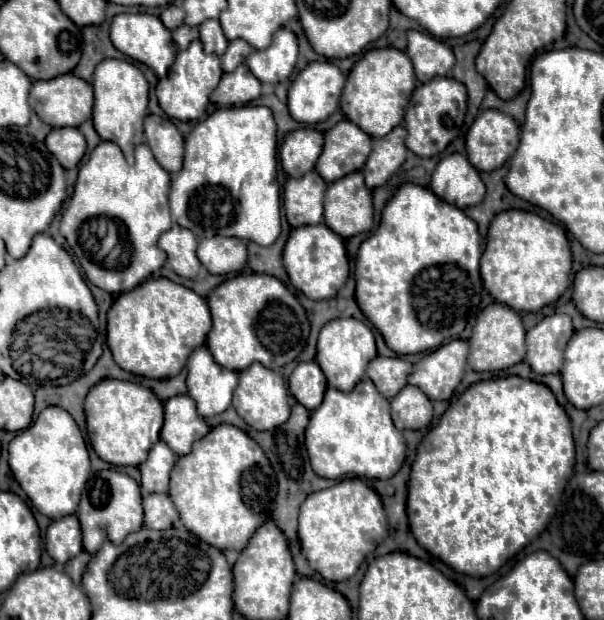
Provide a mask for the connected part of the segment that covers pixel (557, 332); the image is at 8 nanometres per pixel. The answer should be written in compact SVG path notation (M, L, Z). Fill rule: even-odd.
M566 314L544 316L530 334L526 332L526 362L538 374L560 372L564 348L574 334L572 320Z

